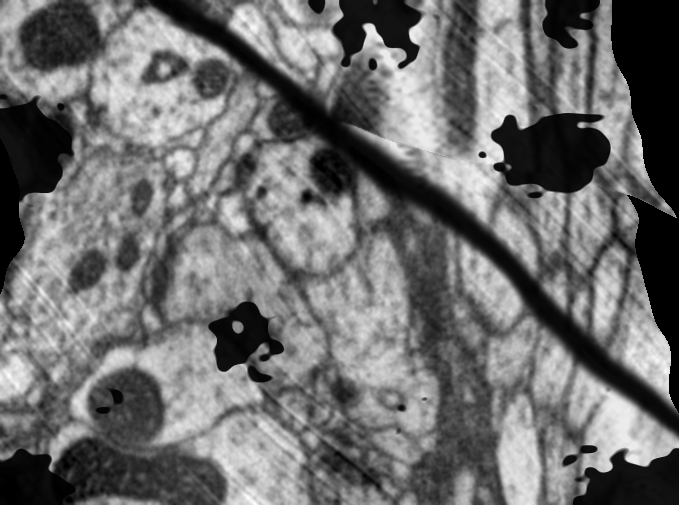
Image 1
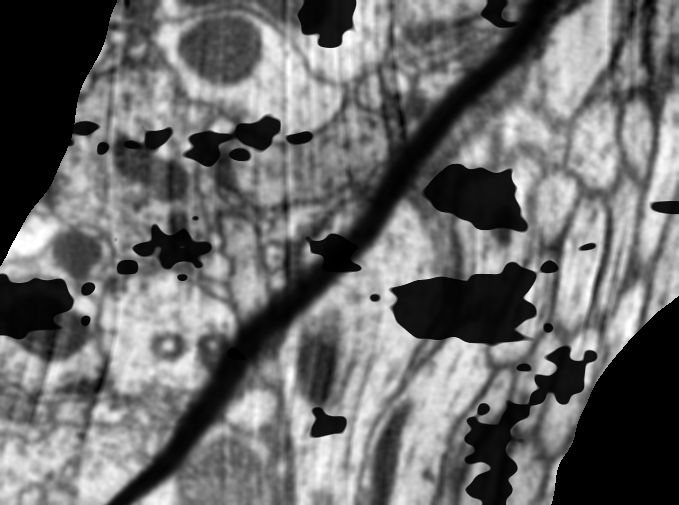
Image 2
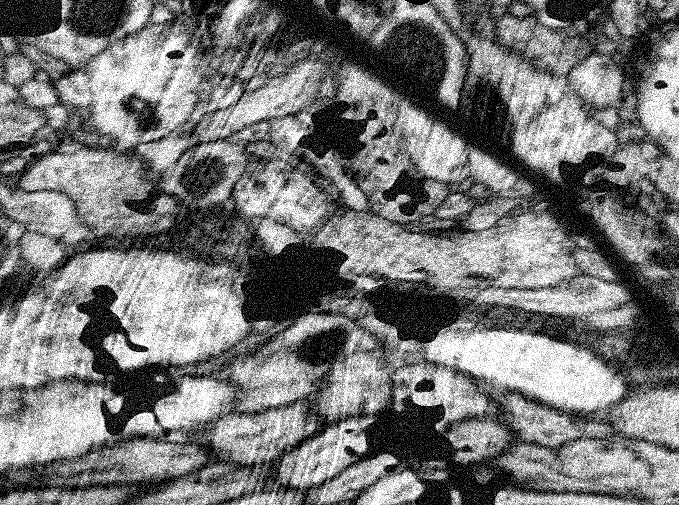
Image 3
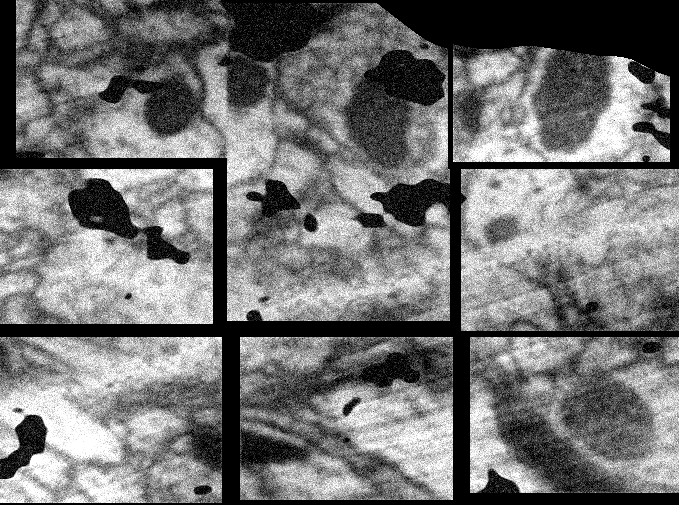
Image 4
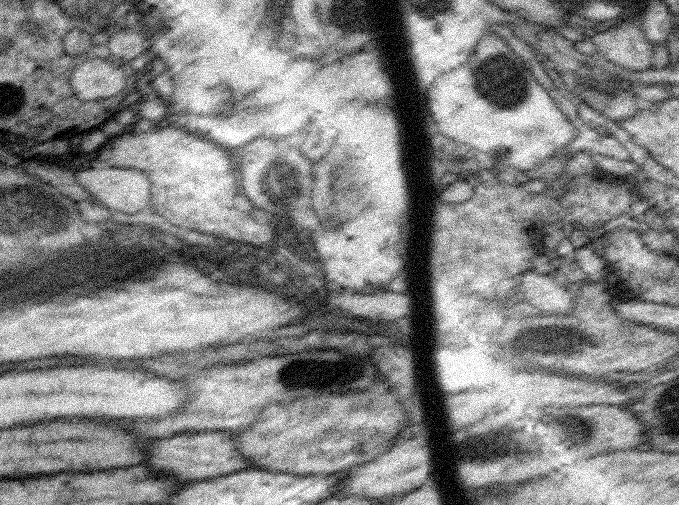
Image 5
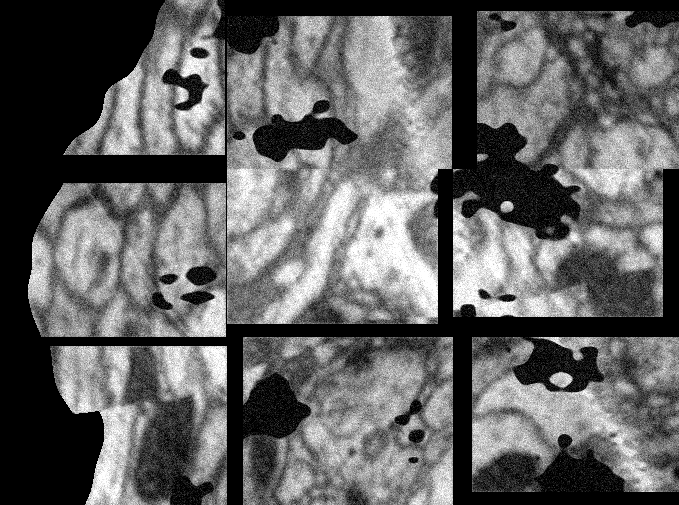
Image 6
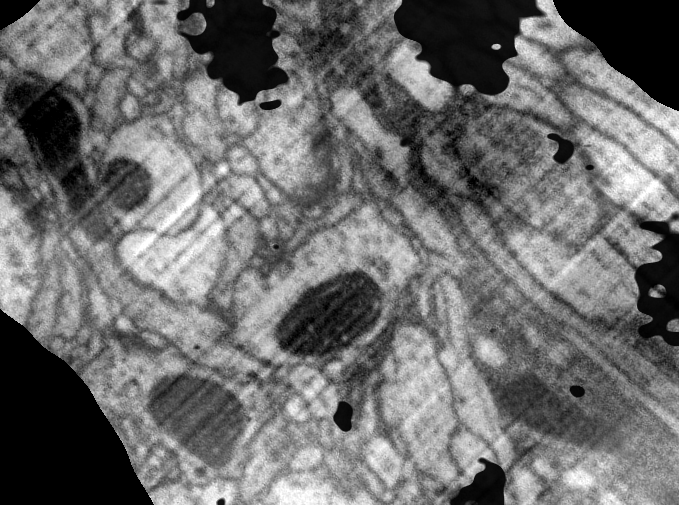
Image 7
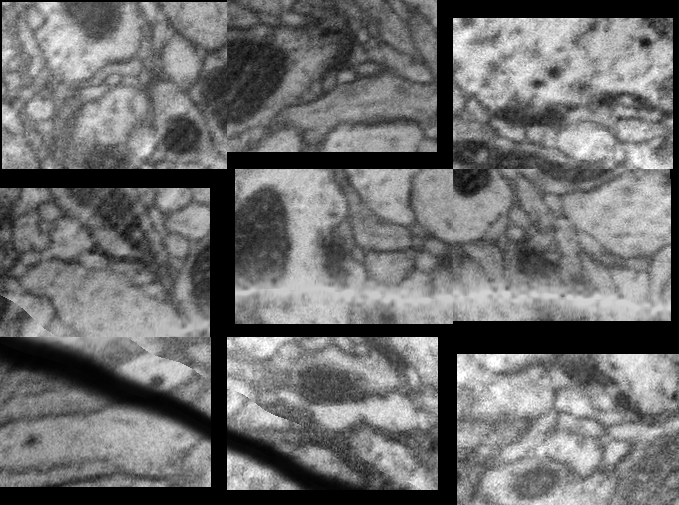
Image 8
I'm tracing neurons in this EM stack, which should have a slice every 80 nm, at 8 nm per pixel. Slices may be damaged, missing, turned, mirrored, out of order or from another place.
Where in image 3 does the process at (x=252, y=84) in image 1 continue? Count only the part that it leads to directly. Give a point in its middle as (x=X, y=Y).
(x=286, y=95)

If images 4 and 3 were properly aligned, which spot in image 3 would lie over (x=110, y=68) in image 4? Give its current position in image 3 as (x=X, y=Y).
(x=553, y=109)

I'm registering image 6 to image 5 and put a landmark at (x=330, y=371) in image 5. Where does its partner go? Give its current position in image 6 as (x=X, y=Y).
(x=290, y=190)

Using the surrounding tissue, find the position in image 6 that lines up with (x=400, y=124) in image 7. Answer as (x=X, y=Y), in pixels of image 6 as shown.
(x=252, y=280)

